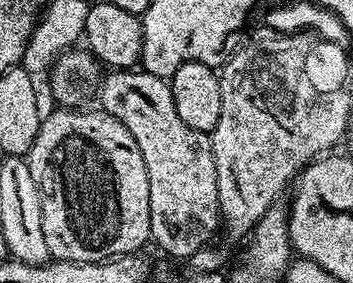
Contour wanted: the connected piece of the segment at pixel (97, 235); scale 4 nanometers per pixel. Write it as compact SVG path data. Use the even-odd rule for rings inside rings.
M54 110L51 116L47 115L43 119L42 124L38 127L36 134L36 142L32 142L32 150L28 154L30 162L30 169L32 170L32 178L38 187L40 194L40 202L42 203L42 217L44 218L44 242L48 242L48 250L51 257L56 260L67 260L68 262L100 262L101 260L112 260L115 256L128 256L131 254L138 254L143 251L142 247L148 244L150 240L150 211L148 210L148 170L144 170L144 154L140 154L140 146L136 146L136 138L132 138L132 134L128 134L128 130L116 118L112 118L106 112L95 110L95 112L86 112L90 110Z

